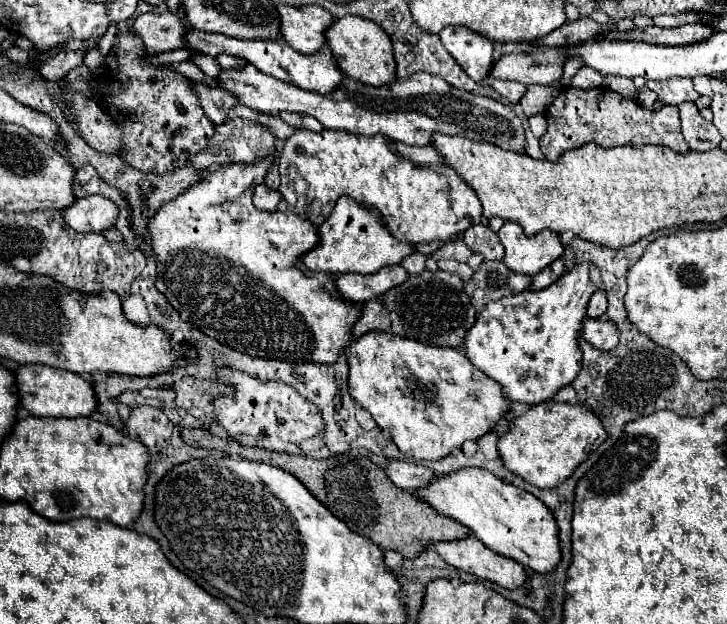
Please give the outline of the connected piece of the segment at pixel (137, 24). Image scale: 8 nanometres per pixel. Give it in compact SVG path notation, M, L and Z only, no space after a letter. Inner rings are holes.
M174 13L140 15L134 21L132 31L142 39L144 51L148 55L180 49L184 45L184 33L186 33L186 29L182 27L180 19Z

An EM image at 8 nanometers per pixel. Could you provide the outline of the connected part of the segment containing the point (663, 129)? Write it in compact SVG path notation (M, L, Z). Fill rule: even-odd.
M568 87L560 91L558 97L546 109L546 121L548 121L548 133L540 139L540 145L544 157L550 161L556 161L562 153L590 141L604 147L644 143L644 145L670 147L680 153L686 153L690 149L682 137L677 106L667 104L657 112L649 111L640 107L638 101L624 99L620 93L614 93L608 87L594 87L594 89ZM668 133L676 133L678 139L664 139L664 135Z

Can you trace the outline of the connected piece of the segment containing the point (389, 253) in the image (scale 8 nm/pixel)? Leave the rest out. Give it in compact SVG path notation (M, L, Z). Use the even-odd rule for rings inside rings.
M340 197L332 215L318 227L318 243L314 249L304 253L300 261L310 271L324 271L324 273L376 273L386 265L400 263L406 255L414 251L414 245L396 241L380 221L376 211L368 211L360 207L350 197Z

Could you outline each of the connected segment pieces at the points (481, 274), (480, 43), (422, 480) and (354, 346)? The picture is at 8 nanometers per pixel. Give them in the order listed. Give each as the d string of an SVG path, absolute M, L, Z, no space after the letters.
M484 261L466 283L466 293L476 311L482 311L490 301L522 293L530 287L532 277L516 275L502 261Z
M448 27L440 31L440 39L448 53L456 59L456 63L464 69L464 73L476 81L482 83L490 77L494 57L492 57L492 41L468 31L464 27Z
M388 459L384 473L388 475L388 479L392 479L396 487L408 493L412 493L412 489L426 485L434 477L432 469L424 467L422 463L408 463L402 459Z
M366 333L346 347L346 359L350 367L348 391L352 399L358 401L378 427L392 437L400 453L418 461L442 459L452 449L460 449L466 439L476 441L508 411L508 401L502 395L500 385L476 369L460 349L430 347L392 333Z

